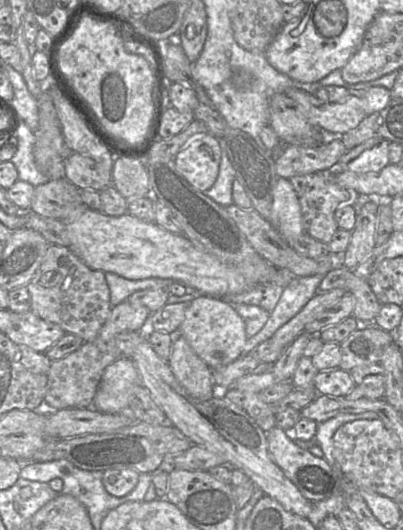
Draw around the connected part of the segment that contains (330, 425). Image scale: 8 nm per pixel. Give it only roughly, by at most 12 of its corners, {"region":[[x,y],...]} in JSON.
{"region":[[374,412],[343,414],[318,424],[314,438],[337,477],[340,466],[333,457],[333,435],[342,425],[376,420]]}

